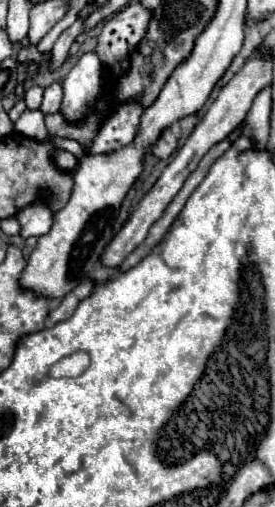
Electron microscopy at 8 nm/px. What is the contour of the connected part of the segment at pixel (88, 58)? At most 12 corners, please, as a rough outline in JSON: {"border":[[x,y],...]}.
{"border":[[85,53],[63,81],[61,113],[83,119],[105,69]]}

